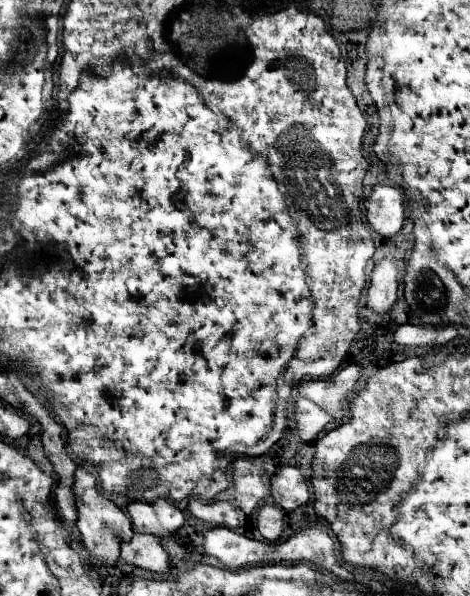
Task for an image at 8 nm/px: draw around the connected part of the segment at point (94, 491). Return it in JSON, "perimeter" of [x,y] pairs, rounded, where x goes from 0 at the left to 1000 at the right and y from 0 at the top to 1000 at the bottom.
{"perimeter":[[[170,777],[170,780],[166,780],[162,797],[157,797],[153,824],[157,824],[157,831],[162,831],[162,857],[166,857],[162,884],[166,884],[170,894],[174,894],[179,918],[183,918],[187,928],[200,931],[213,945],[243,948],[243,945],[251,941],[251,931],[255,931],[255,901],[260,901],[260,904],[277,904],[281,894],[285,894],[277,871],[272,871],[234,837],[226,837],[226,834],[209,824],[204,800],[200,800],[200,794],[196,794],[196,787],[191,787],[187,777]]]}

